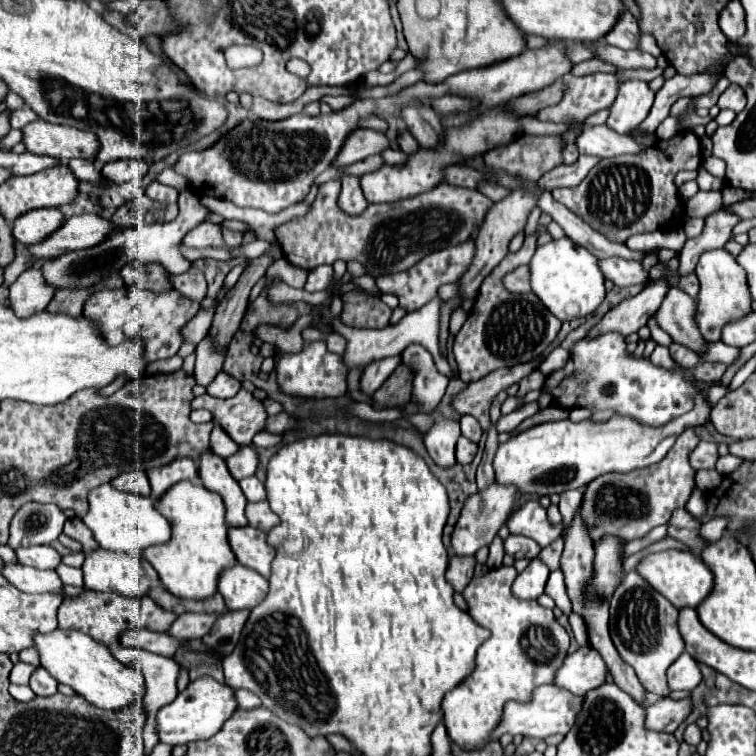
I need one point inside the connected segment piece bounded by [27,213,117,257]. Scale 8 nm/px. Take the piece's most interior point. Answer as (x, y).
(83, 231)

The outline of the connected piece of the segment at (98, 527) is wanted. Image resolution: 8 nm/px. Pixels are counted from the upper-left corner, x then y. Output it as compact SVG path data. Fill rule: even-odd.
M111 483L99 485L97 489L89 491L89 507L81 521L93 531L95 541L103 549L125 551L129 555L141 555L149 545L161 545L171 537L167 519L155 509L149 497L113 489Z

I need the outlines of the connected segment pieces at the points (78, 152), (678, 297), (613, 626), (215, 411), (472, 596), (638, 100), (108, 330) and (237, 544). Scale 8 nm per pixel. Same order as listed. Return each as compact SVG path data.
M43 119L29 123L23 129L23 135L27 151L35 155L49 155L61 161L77 157L95 163L99 153L99 141L91 131L85 133L81 129L71 129L65 125L55 125L55 123L51 125L45 123Z
M671 287L655 317L661 329L667 331L673 341L681 341L681 345L689 345L689 349L697 351L699 357L703 357L703 353L707 351L707 341L701 337L695 325L693 319L695 307L697 307L695 299L691 299L679 287Z
M627 573L615 595L609 599L609 613L609 633L621 659L635 669L647 691L659 697L669 697L671 689L665 673L683 653L683 639L677 629L677 609L661 593L651 589L639 573Z
M241 389L231 399L217 399L205 393L201 397L195 397L191 407L211 411L213 421L217 421L227 431L227 435L241 447L251 445L251 439L261 429L265 429L267 421L263 403L245 389Z
M497 567L491 569L485 577L471 579L471 583L463 591L467 613L471 615L471 619L491 631L491 637L477 651L477 667L473 675L457 685L453 691L449 691L443 699L443 721L447 727L447 735L463 751L483 749L489 743L493 729L497 729L497 723L501 723L501 713L507 701L529 701L535 687L553 683L553 673L557 673L557 669L563 665L569 649L569 633L557 623L551 609L541 607L537 601L519 601L513 597L511 585L515 577L515 567Z
M627 81L619 87L619 95L611 107L607 127L617 133L627 133L635 129L647 115L653 105L655 93L647 87L645 81Z
M125 285L121 289L103 289L93 293L85 305L83 315L93 319L101 331L101 335L109 341L109 345L119 345L121 341L141 337L147 343L145 357L149 361L173 357L183 345L181 329L191 317L197 315L199 303L183 297L179 291L169 289L169 293L149 293L139 285Z
M251 525L241 529L229 527L229 545L241 565L261 573L263 577L271 575L275 549L267 545L267 533L263 533L261 529L253 529Z

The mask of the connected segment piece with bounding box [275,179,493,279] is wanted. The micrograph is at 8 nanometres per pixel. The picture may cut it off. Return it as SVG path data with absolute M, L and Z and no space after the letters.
M341 179L319 185L317 197L305 217L295 217L293 221L277 227L275 233L281 241L281 251L291 265L311 271L319 265L333 265L337 259L341 259L345 263L359 261L367 267L367 275L375 279L381 275L399 273L411 269L431 251L445 249L473 237L483 225L485 213L493 205L493 201L479 191L443 183L433 191L411 199L369 205L359 217L349 217L337 207L341 186Z

